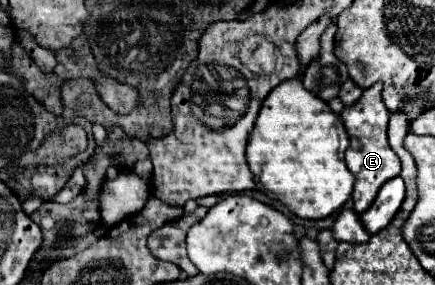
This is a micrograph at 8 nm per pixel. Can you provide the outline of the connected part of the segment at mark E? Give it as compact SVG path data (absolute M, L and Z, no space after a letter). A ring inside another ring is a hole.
M382 83L368 87L364 91L364 95L358 99L358 103L344 107L342 113L340 113L344 125L350 133L350 147L346 151L346 165L356 177L352 199L354 199L354 209L358 213L364 213L372 205L378 189L388 179L392 179L400 173L400 159L388 145L388 135L386 135L388 115L390 113L386 109L384 101L382 101Z

